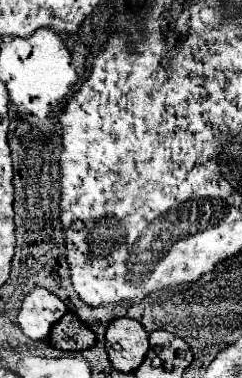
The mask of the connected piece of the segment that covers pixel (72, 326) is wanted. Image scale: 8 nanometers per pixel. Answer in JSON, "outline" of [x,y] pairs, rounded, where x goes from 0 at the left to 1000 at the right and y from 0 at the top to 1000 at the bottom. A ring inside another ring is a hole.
{"outline":[[[277,823],[277,833],[260,833],[260,839],[211,865],[211,881],[202,881],[202,907],[211,907],[227,923],[285,929],[285,934],[351,929],[351,923],[376,918],[393,902],[401,902],[393,881],[384,881],[368,865],[351,865],[351,854],[326,849],[318,833],[293,828],[293,823]]]}

